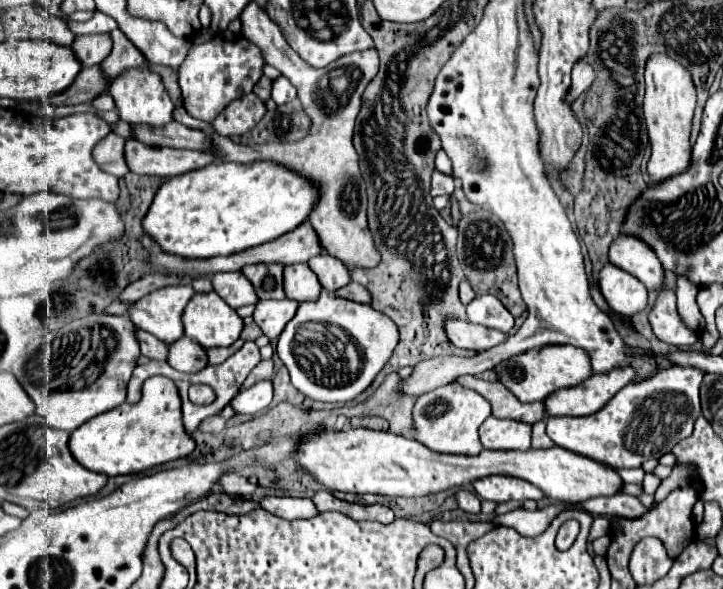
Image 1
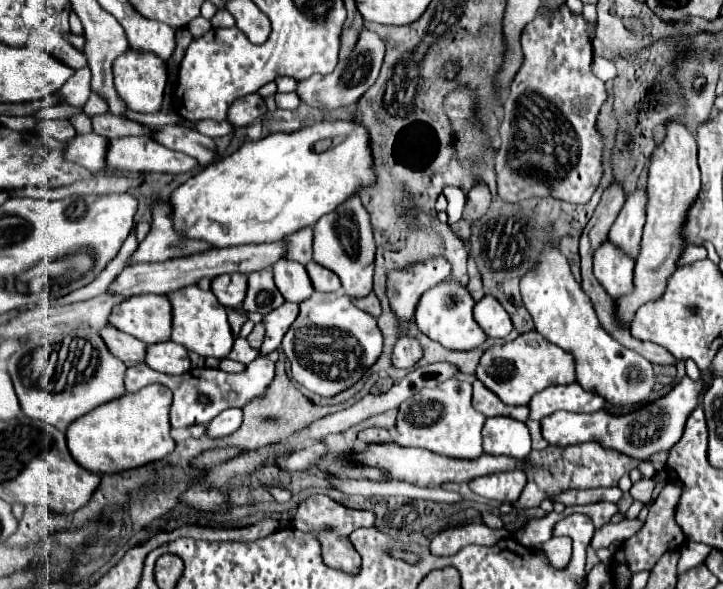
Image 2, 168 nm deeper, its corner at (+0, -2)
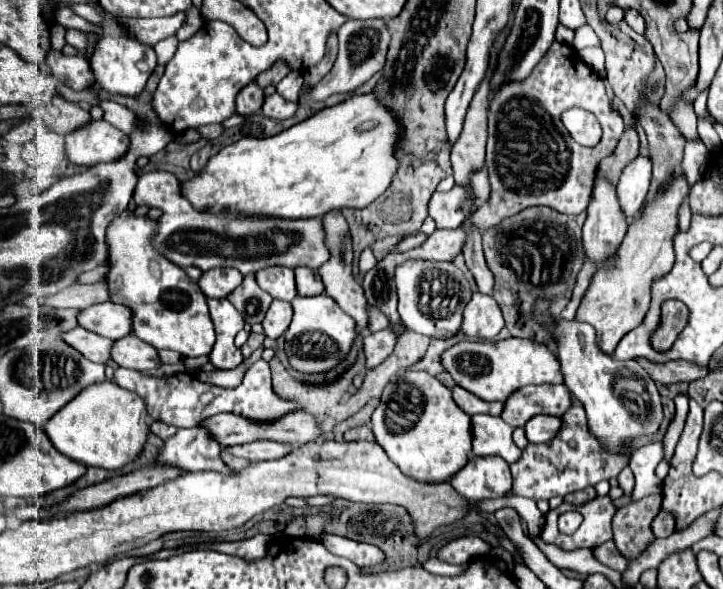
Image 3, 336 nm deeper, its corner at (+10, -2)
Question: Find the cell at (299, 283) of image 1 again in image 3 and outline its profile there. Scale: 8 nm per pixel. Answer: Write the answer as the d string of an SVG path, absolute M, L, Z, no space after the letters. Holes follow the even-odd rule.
M269 267L261 269L257 275L257 283L263 291L267 291L273 299L291 301L297 295L295 275L289 267Z

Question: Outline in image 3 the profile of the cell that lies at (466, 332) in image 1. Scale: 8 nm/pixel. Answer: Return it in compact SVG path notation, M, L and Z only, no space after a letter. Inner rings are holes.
M405 261L405 265L397 267L395 281L399 293L399 315L407 329L433 339L451 339L461 333L463 309L471 299L471 287L453 263Z

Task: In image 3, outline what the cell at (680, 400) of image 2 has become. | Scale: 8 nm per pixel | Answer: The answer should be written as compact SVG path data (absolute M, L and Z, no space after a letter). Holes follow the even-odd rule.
M535 415L525 425L525 433L527 433L529 443L551 441L557 435L559 429L561 429L561 419L553 417L553 415Z

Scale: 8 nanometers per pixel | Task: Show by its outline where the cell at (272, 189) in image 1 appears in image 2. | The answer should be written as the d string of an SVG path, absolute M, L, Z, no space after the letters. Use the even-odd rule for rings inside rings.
M321 121L293 133L273 133L259 141L243 143L235 153L207 165L201 173L187 179L171 193L173 223L177 231L191 239L203 239L215 247L271 243L285 235L317 223L323 215L335 211L347 197L363 187L375 185L375 163L367 127L351 121Z

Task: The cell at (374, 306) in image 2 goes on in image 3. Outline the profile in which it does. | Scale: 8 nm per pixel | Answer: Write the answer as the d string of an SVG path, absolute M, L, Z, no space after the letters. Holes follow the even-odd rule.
M369 305L369 307L367 307L367 315L369 315L369 325L367 325L369 331L381 331L381 329L389 327L387 317L383 317L383 313L381 313L377 307Z

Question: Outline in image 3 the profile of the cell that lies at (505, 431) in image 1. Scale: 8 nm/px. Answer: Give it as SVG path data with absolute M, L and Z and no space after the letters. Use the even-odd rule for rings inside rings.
M473 415L473 455L499 455L507 463L521 457L521 449L511 439L511 427L493 415Z

